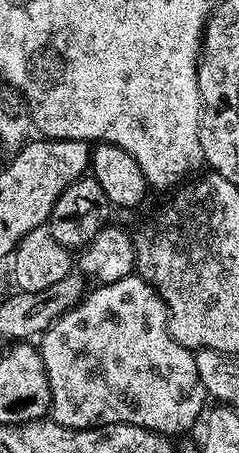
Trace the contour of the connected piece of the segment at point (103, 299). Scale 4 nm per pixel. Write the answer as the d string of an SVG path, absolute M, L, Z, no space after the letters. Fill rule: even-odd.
M130 273L117 282L111 282L105 286L97 285L92 289L85 293L74 309L63 314L49 330L45 330L38 342L42 364L46 368L46 380L50 384L51 421L57 422L58 425L66 428L78 428L79 430L85 430L91 426L130 424L131 426L141 426L147 430L155 430L156 433L165 436L186 433L196 421L198 421L197 423L201 421L202 415L206 410L206 405L204 406L206 395L202 380L198 376L195 353L174 341L172 334L168 330L168 310L164 307L164 301L160 299L158 292L146 279L137 276L135 273Z

